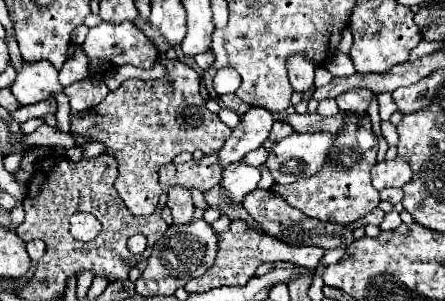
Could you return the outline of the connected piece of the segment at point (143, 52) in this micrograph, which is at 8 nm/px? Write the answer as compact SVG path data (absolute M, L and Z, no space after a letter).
M99 24L89 30L87 40L83 42L83 52L89 58L89 70L101 72L105 66L121 66L131 64L137 68L153 68L157 62L157 50L151 44L151 40L137 30L135 24Z

